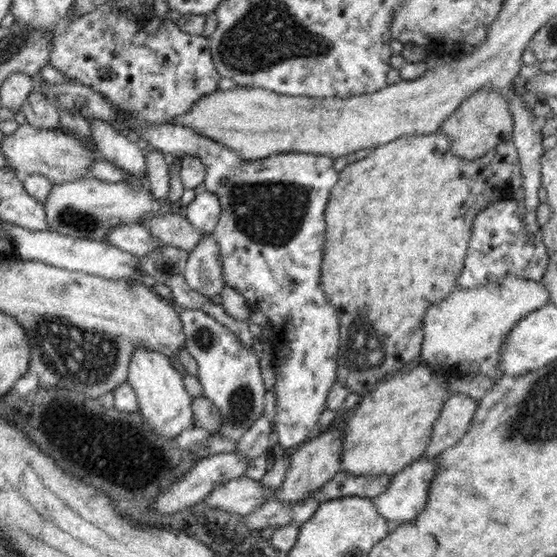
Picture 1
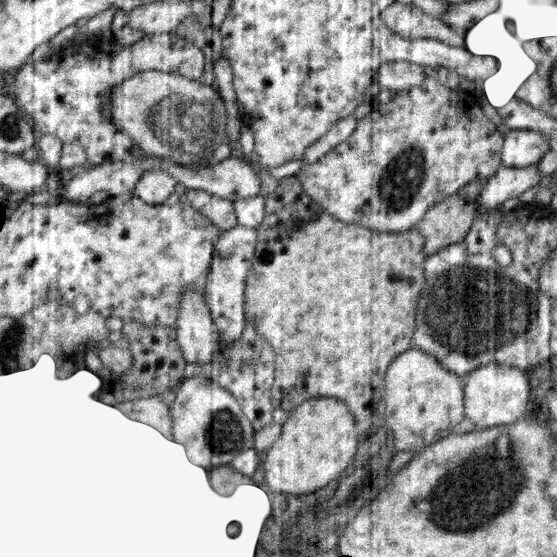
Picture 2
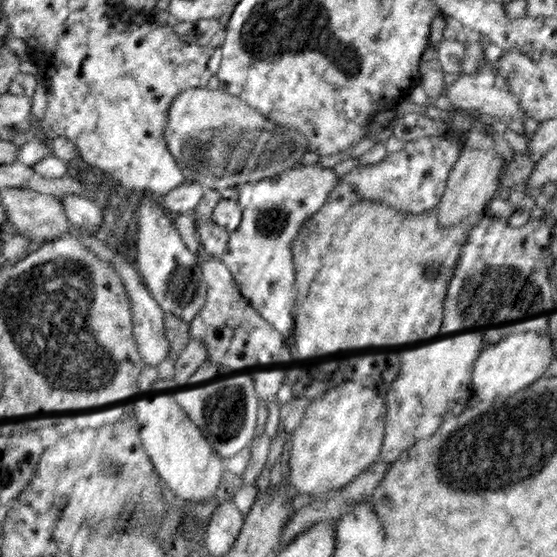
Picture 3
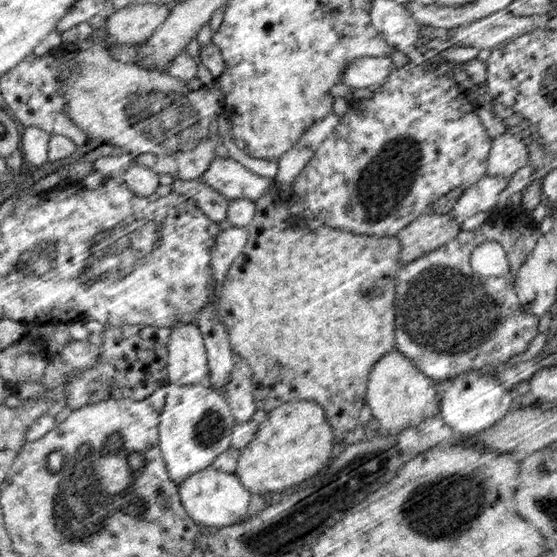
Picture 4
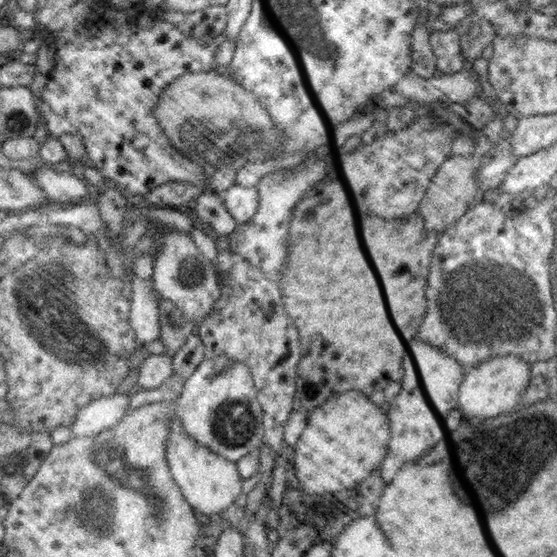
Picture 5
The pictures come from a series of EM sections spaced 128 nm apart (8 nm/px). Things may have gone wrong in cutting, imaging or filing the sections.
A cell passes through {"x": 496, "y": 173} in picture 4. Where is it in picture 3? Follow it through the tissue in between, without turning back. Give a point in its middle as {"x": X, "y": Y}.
{"x": 551, "y": 132}

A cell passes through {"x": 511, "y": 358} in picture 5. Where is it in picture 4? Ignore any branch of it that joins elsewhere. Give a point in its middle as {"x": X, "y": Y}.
{"x": 470, "y": 403}

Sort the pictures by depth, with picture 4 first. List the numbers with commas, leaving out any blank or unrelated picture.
4, 2, 5, 3, 1

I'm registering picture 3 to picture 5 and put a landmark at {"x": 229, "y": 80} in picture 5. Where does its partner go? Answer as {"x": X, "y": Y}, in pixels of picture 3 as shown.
{"x": 219, "y": 93}

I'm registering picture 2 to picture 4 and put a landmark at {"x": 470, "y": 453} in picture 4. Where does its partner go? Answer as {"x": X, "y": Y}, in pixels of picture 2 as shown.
{"x": 487, "y": 451}

